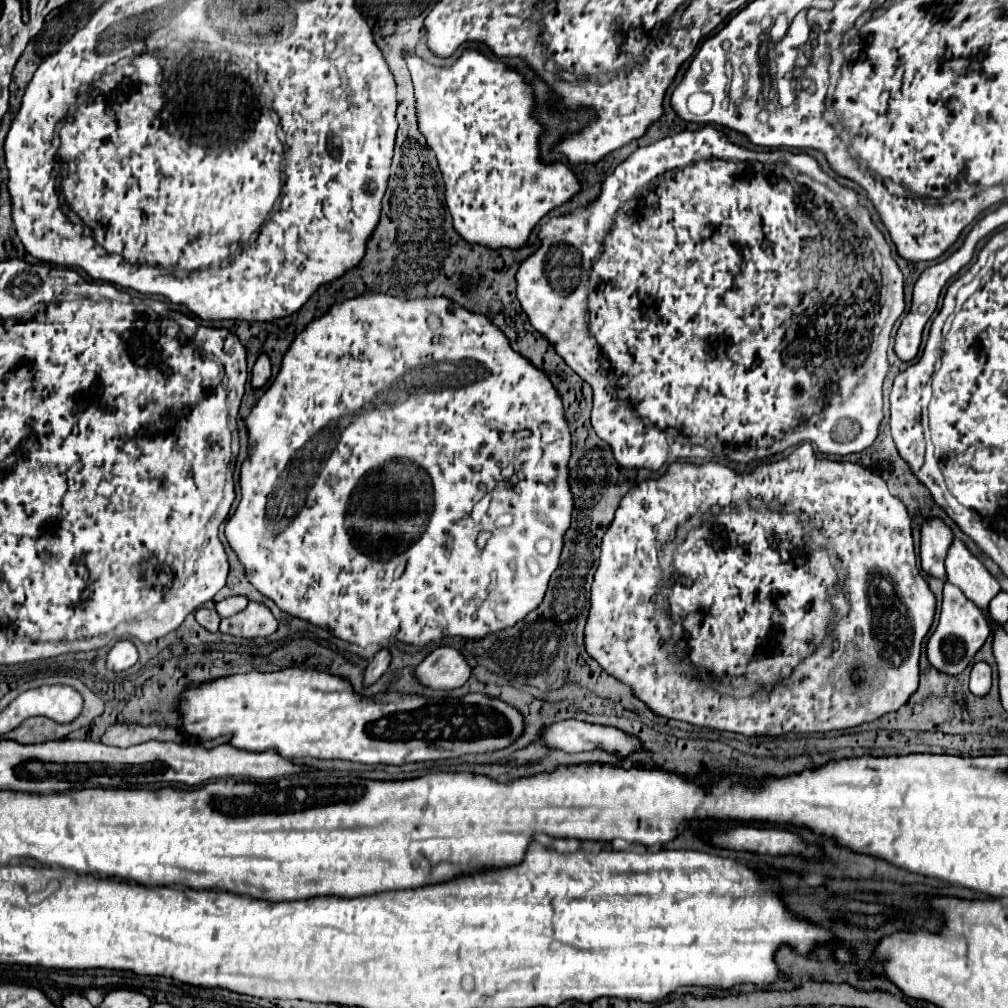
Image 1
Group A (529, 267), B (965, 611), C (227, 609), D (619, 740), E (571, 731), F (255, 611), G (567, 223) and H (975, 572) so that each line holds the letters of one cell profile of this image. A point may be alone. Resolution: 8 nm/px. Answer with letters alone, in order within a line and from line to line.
A G
B
C
D E
F
H

